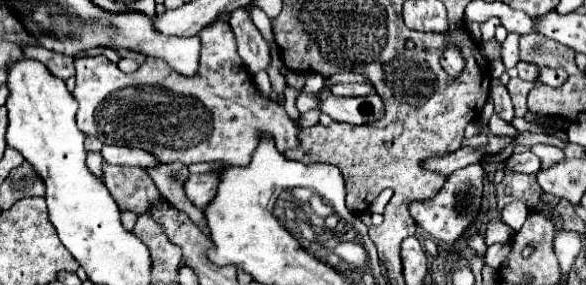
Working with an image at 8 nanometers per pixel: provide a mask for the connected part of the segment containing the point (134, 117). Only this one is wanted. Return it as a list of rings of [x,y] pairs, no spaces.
[[[214,21],[212,25],[200,31],[202,39],[202,55],[200,55],[200,71],[196,77],[184,77],[168,67],[164,61],[146,59],[142,67],[134,73],[122,73],[116,63],[108,61],[104,55],[84,55],[76,59],[76,89],[72,95],[78,101],[76,123],[80,131],[100,139],[104,145],[128,145],[140,147],[156,153],[162,163],[180,161],[184,165],[202,163],[202,161],[226,161],[234,167],[246,167],[252,161],[252,153],[256,151],[260,137],[270,135],[276,143],[278,151],[286,151],[298,147],[298,127],[286,115],[286,111],[268,99],[262,99],[254,83],[250,83],[248,71],[244,71],[244,63],[236,55],[236,41],[232,29],[224,21]]]

